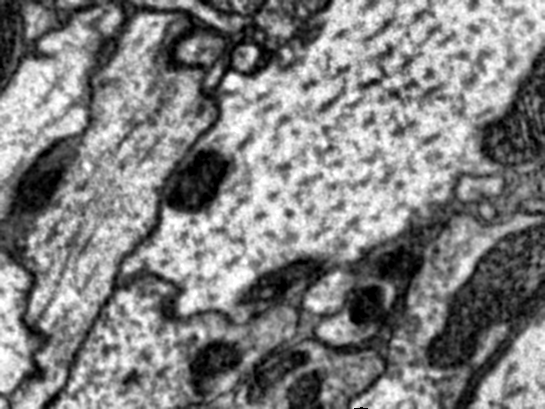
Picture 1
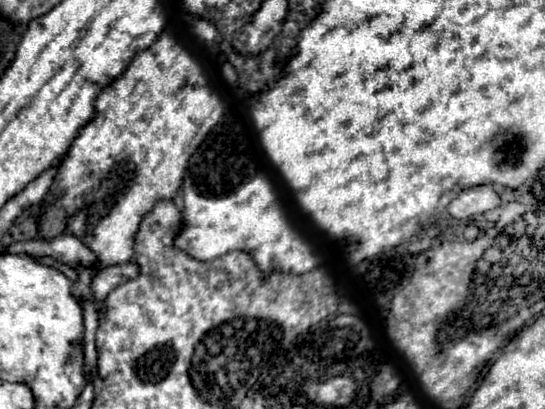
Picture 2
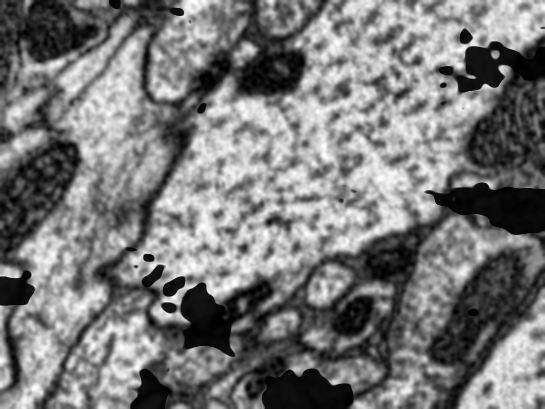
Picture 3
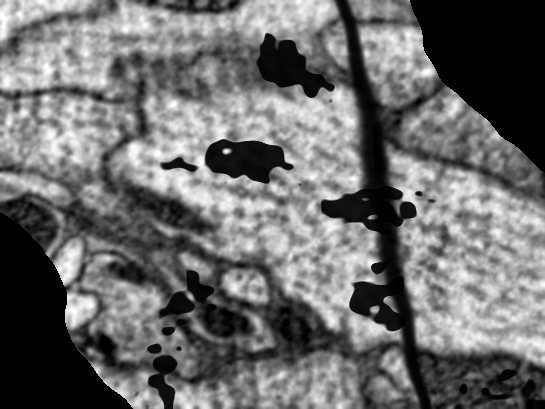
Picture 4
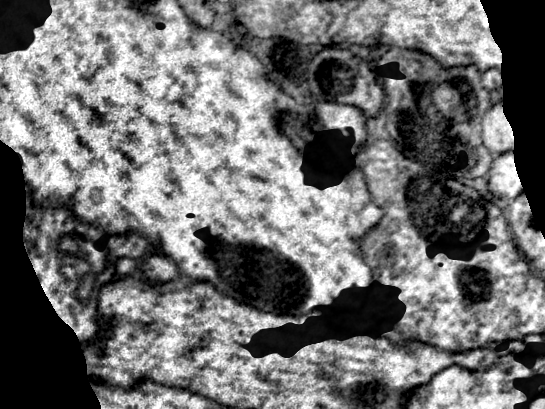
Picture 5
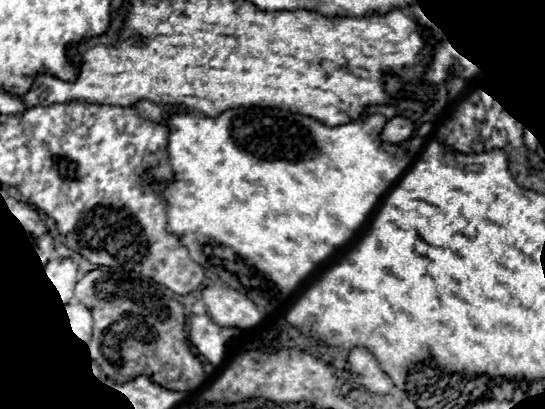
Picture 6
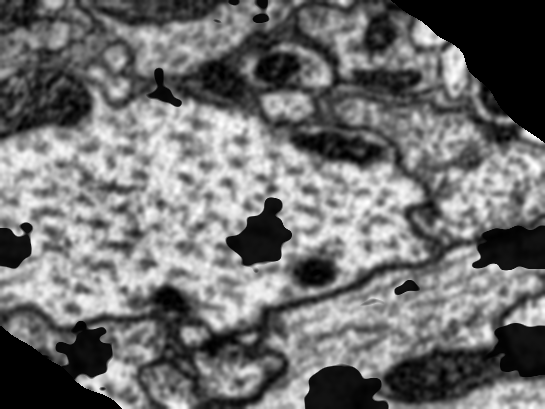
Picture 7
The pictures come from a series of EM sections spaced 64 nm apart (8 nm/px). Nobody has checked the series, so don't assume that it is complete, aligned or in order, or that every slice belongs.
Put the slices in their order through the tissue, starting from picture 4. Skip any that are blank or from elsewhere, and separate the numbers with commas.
4, 3, 7, 1, 6, 5, 2

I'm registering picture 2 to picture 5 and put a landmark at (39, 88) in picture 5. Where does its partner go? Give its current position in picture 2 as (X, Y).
(445, 20)

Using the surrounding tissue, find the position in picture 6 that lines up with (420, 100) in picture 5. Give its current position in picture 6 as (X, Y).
(156, 343)

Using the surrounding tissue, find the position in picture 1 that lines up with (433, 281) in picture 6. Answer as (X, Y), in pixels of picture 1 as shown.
(431, 89)

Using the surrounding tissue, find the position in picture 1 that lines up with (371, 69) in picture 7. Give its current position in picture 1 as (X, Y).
(290, 371)

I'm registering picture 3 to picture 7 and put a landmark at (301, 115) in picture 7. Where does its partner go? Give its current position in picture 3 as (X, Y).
(311, 290)

